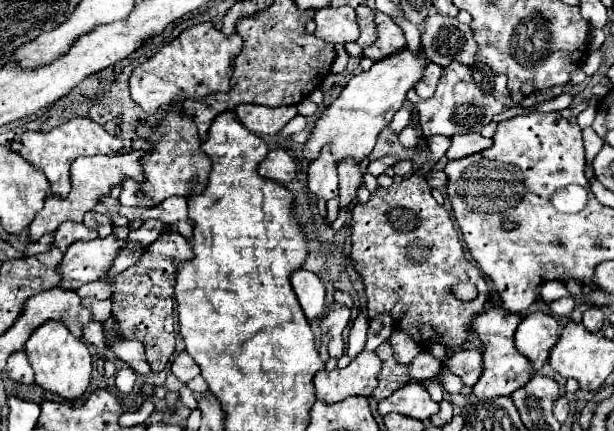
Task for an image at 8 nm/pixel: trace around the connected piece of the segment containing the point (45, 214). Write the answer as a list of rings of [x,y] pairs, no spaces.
[[[132,151],[132,153],[126,153],[126,155],[116,153],[116,155],[110,155],[110,157],[102,157],[102,155],[96,155],[96,157],[78,157],[70,165],[72,191],[66,197],[58,197],[58,195],[48,195],[46,197],[42,211],[38,211],[36,219],[28,227],[30,243],[36,243],[46,233],[54,233],[64,221],[82,221],[84,213],[92,211],[92,207],[98,203],[98,199],[102,195],[108,195],[114,185],[120,185],[124,177],[132,177],[136,181],[142,181],[140,151]]]

